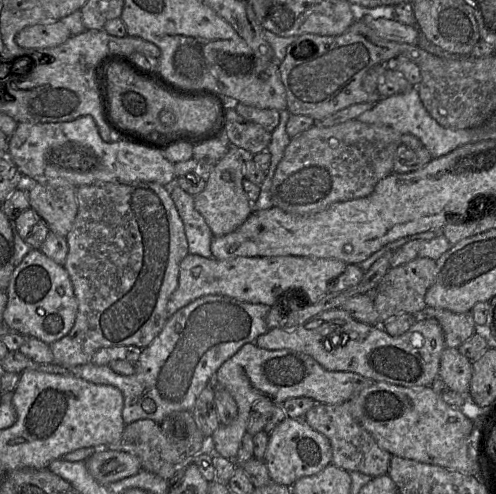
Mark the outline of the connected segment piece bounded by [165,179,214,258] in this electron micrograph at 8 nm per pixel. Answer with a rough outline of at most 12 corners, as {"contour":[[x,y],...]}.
{"contour":[[165,185],[183,221],[189,253],[212,258],[214,237],[194,196]]}

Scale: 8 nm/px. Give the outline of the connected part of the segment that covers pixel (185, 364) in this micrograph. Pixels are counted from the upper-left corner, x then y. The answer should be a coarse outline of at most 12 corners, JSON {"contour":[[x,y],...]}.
{"contour":[[200,297],[170,316],[118,388],[126,425],[192,411],[217,370],[269,331],[270,306]]}

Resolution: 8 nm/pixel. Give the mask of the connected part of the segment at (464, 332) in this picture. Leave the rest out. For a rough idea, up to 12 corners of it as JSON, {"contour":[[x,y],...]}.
{"contour":[[426,306],[416,321],[434,318],[445,347],[458,348],[476,332],[470,312]]}

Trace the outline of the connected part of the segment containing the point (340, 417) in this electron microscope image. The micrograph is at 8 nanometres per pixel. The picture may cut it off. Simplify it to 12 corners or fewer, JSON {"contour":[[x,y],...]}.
{"contour":[[348,401],[302,420],[329,440],[332,463],[371,477],[392,455],[353,418]]}

